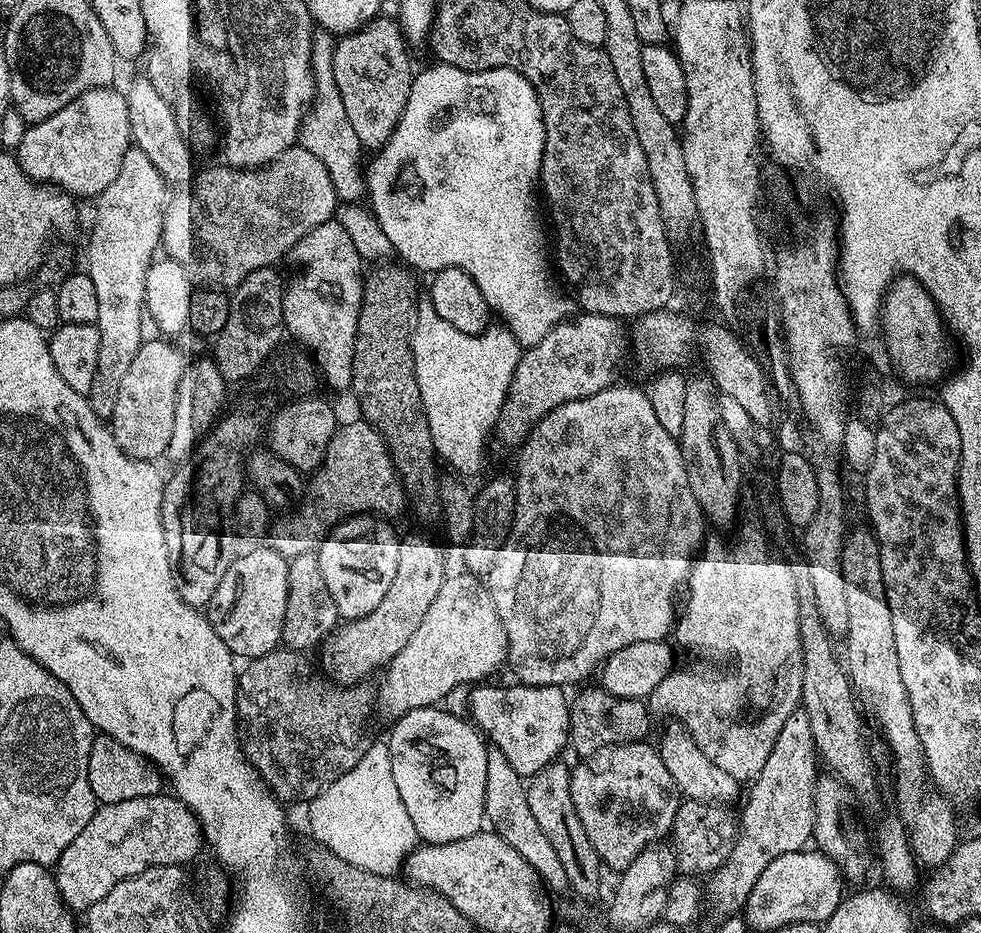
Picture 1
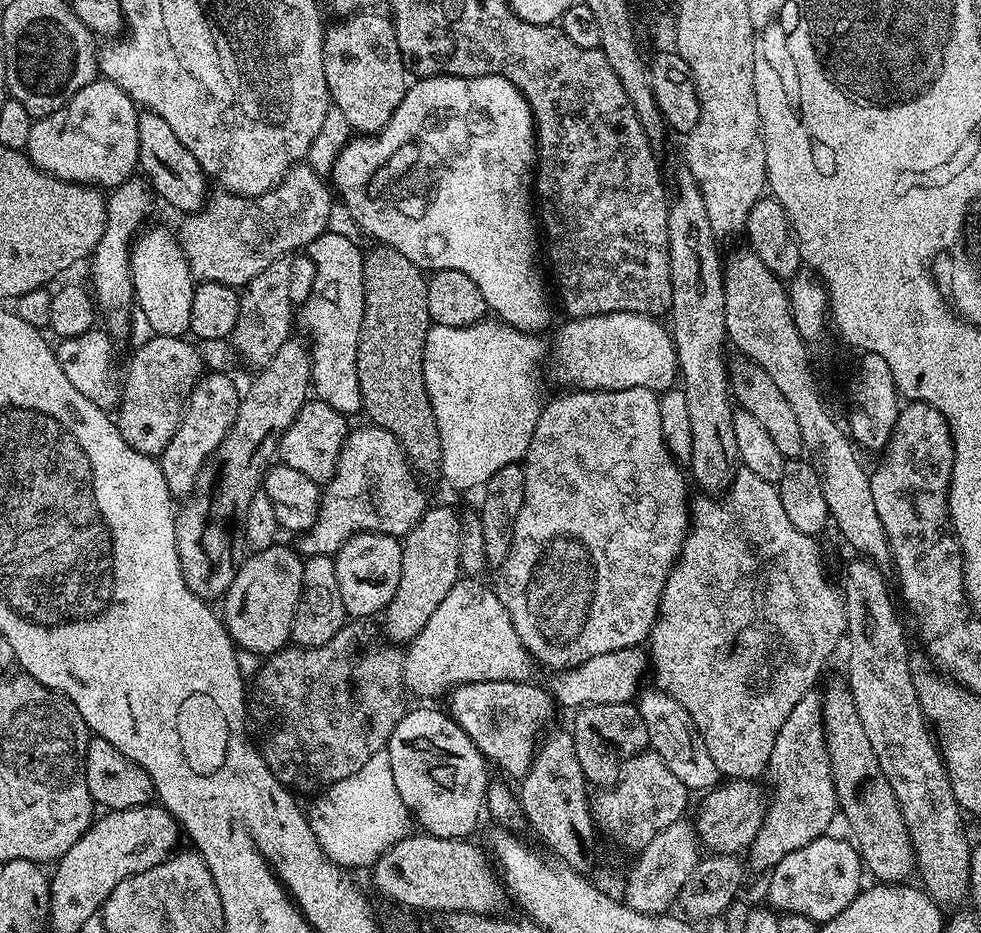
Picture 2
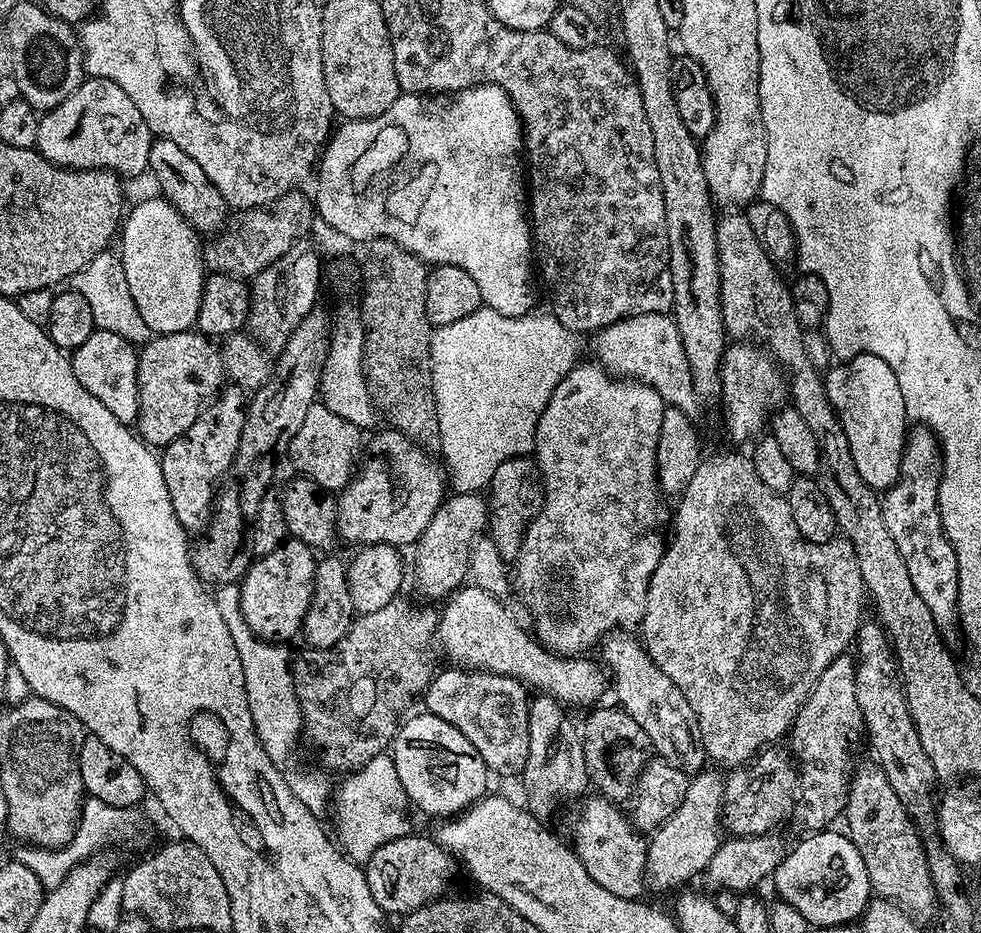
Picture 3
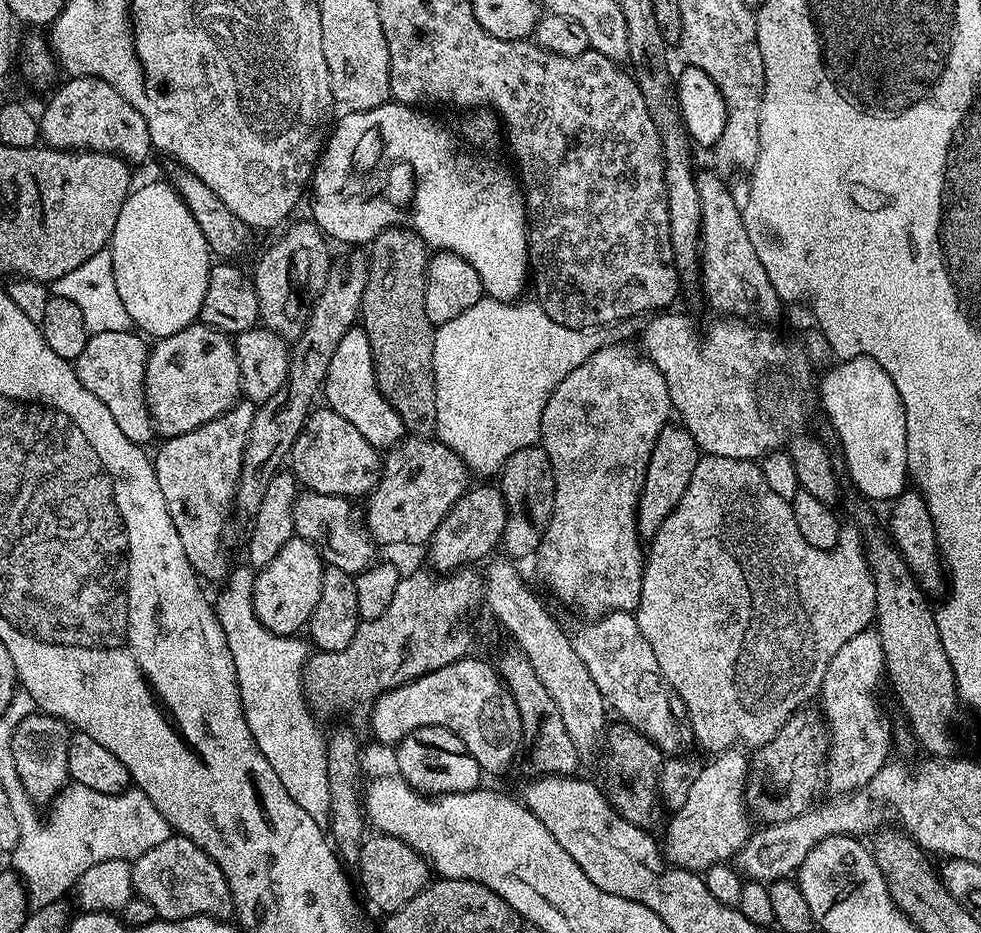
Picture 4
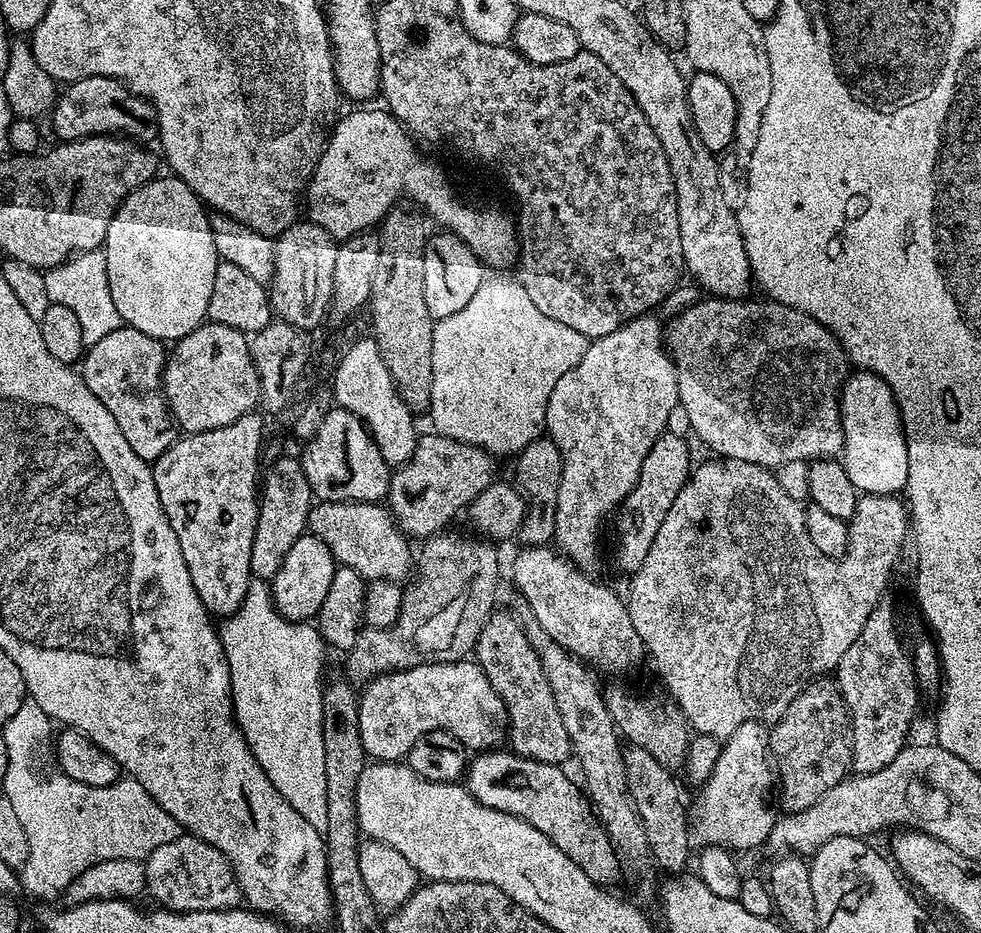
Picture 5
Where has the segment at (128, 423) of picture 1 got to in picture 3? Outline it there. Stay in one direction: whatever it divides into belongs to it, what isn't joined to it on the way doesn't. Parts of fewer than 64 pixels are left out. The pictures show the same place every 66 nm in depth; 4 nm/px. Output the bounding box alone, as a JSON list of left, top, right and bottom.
[135,330,225,450]

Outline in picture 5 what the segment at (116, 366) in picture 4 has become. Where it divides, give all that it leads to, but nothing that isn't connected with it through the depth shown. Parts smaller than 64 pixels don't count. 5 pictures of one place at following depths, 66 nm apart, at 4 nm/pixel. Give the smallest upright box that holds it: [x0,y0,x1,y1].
[82,326,174,462]

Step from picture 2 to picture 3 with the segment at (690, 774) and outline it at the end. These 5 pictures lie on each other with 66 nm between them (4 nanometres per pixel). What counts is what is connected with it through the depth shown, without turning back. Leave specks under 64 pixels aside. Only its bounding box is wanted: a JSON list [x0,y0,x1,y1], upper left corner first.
[598,630,706,774]

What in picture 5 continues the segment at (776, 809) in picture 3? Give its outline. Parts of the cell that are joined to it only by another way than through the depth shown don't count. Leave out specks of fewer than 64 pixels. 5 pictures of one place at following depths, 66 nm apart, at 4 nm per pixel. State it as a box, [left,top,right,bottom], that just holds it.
[770,678,854,813]

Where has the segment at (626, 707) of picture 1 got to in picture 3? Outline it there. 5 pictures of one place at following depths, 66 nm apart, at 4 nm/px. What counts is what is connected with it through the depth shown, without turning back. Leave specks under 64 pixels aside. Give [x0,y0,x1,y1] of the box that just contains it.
[582,707,653,802]

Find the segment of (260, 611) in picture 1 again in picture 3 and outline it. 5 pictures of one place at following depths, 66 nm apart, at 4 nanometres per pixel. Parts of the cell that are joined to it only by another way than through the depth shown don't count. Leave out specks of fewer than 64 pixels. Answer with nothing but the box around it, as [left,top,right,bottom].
[239,538,317,645]

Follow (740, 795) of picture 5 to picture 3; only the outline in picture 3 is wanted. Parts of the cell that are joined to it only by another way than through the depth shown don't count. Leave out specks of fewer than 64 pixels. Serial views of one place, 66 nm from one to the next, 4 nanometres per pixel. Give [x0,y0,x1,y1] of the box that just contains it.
[644,770,725,892]

